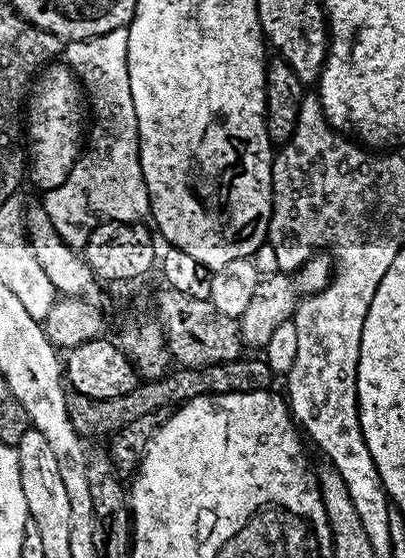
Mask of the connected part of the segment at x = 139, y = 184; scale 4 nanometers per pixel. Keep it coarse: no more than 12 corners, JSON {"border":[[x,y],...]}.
{"border":[[127,27],[62,59],[90,108],[86,146],[42,206],[80,249],[149,214]]}

